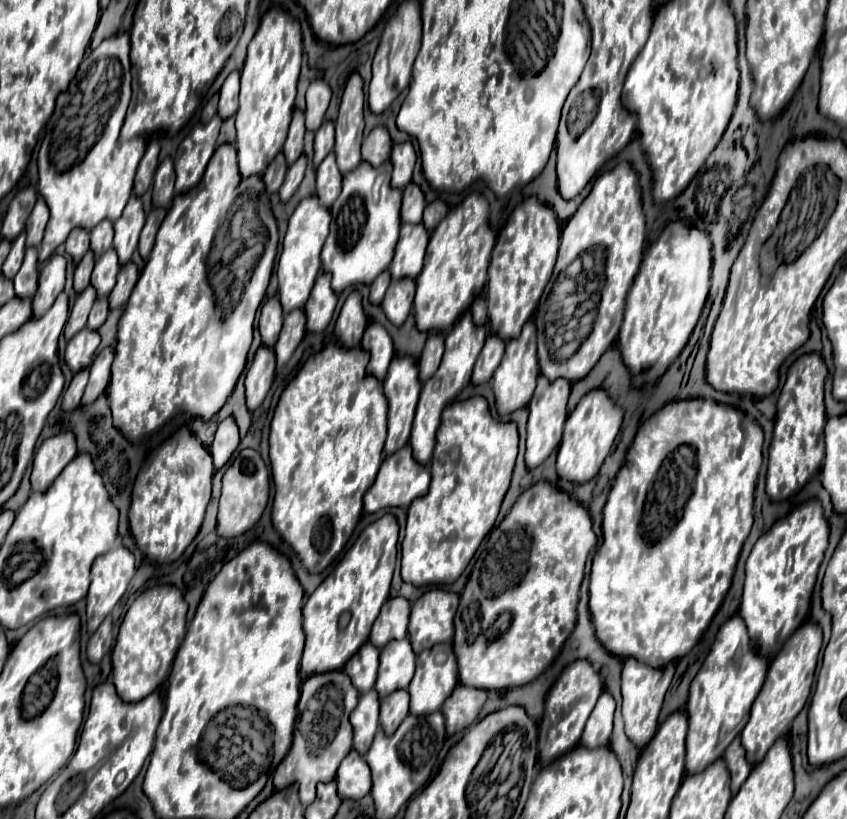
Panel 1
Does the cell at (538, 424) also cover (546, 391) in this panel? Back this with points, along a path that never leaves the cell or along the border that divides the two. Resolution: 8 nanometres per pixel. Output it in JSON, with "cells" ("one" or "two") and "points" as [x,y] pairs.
{"cells":"one","points":[[545,409]]}

